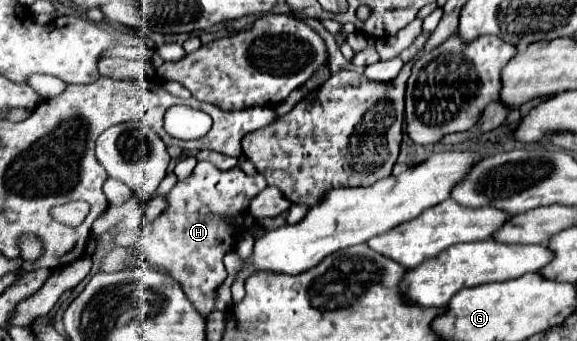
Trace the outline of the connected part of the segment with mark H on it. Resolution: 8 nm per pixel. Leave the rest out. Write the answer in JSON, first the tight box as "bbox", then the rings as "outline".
{"bbox":[137,163,265,317],"outline":[[[197,163],[193,175],[185,181],[177,181],[169,191],[169,209],[141,233],[137,247],[143,251],[149,265],[167,269],[167,273],[183,285],[189,301],[205,317],[215,309],[217,287],[227,279],[223,255],[233,251],[243,235],[237,227],[227,225],[225,219],[245,213],[253,195],[265,187],[265,175],[261,173],[245,175],[239,167],[219,171],[211,163]]]}

